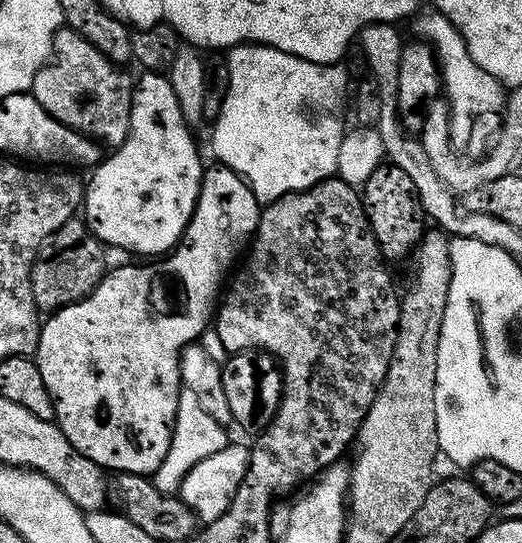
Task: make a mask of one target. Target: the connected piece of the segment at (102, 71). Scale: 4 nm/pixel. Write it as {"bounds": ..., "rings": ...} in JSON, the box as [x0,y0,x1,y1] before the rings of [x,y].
{"bounds":[29,28,133,148],"rings":[[[61,28],[53,36],[47,61],[33,76],[29,93],[61,124],[99,140],[104,138],[108,147],[114,148],[123,143],[129,132],[133,78],[127,72],[101,56],[85,36]]]}

